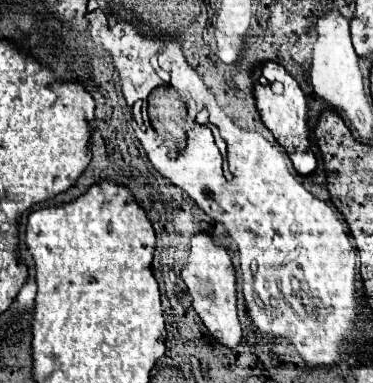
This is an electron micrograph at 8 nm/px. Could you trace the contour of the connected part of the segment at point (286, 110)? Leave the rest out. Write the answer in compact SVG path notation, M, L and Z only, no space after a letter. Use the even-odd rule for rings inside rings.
M265 63L261 69L257 69L255 73L261 73L267 79L267 85L263 83L255 83L253 95L257 101L257 109L261 113L261 119L265 123L265 127L275 135L277 143L291 153L293 157L293 165L301 175L311 173L305 165L305 157L313 157L311 151L311 141L309 141L309 107L307 107L307 99L299 87L299 83L285 71L285 67L281 67L279 63ZM293 145L301 145L299 151L293 149Z

